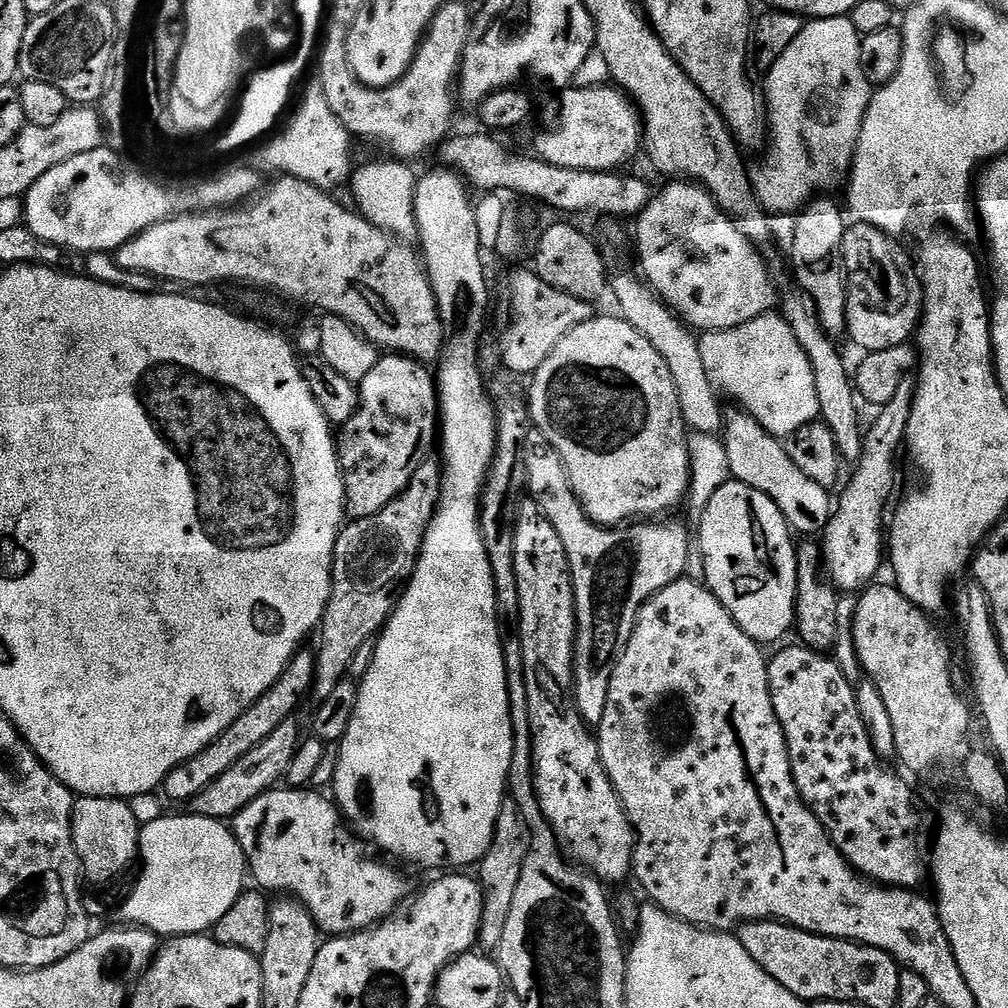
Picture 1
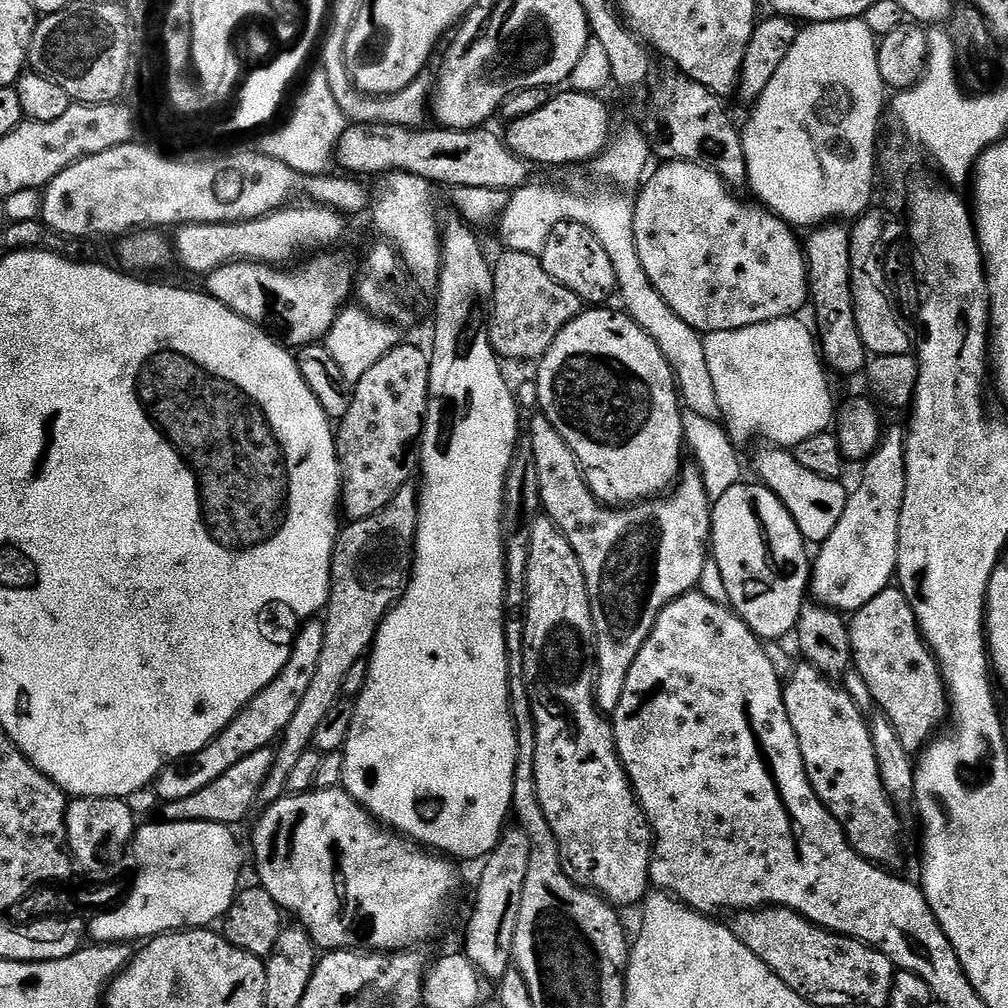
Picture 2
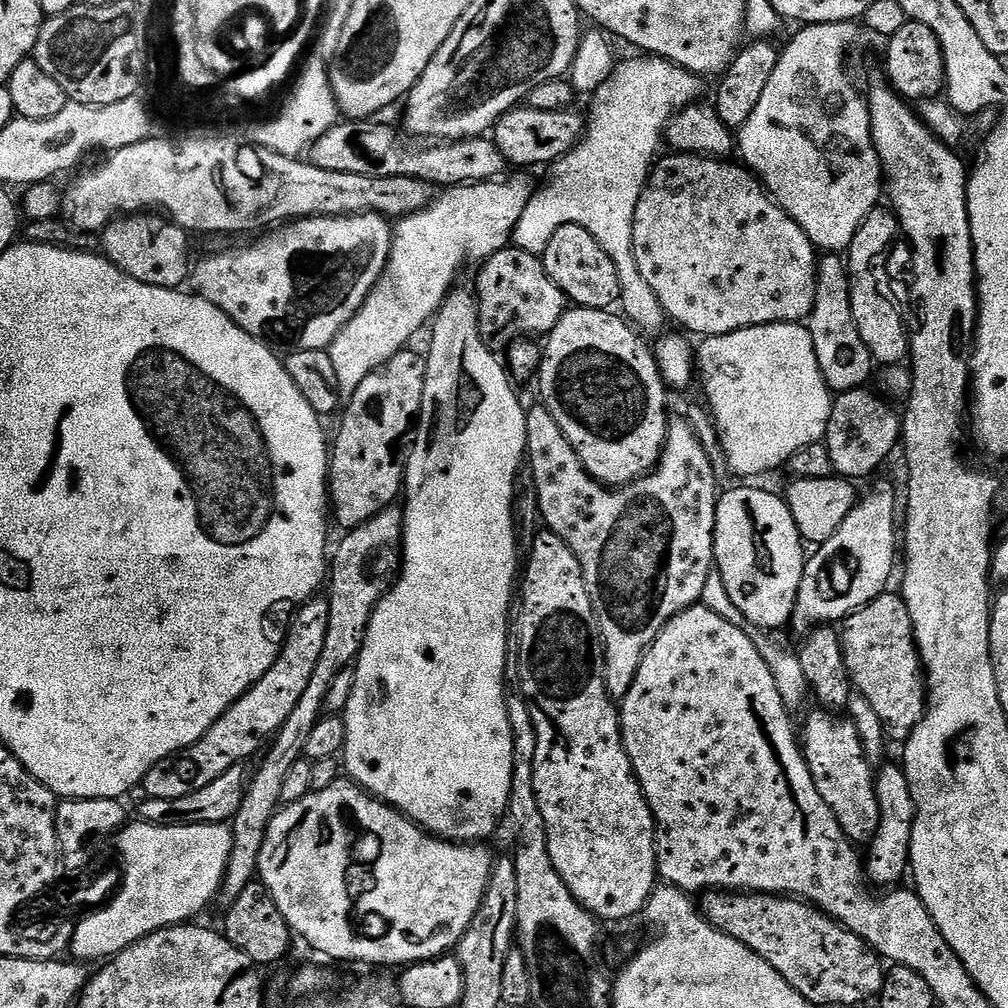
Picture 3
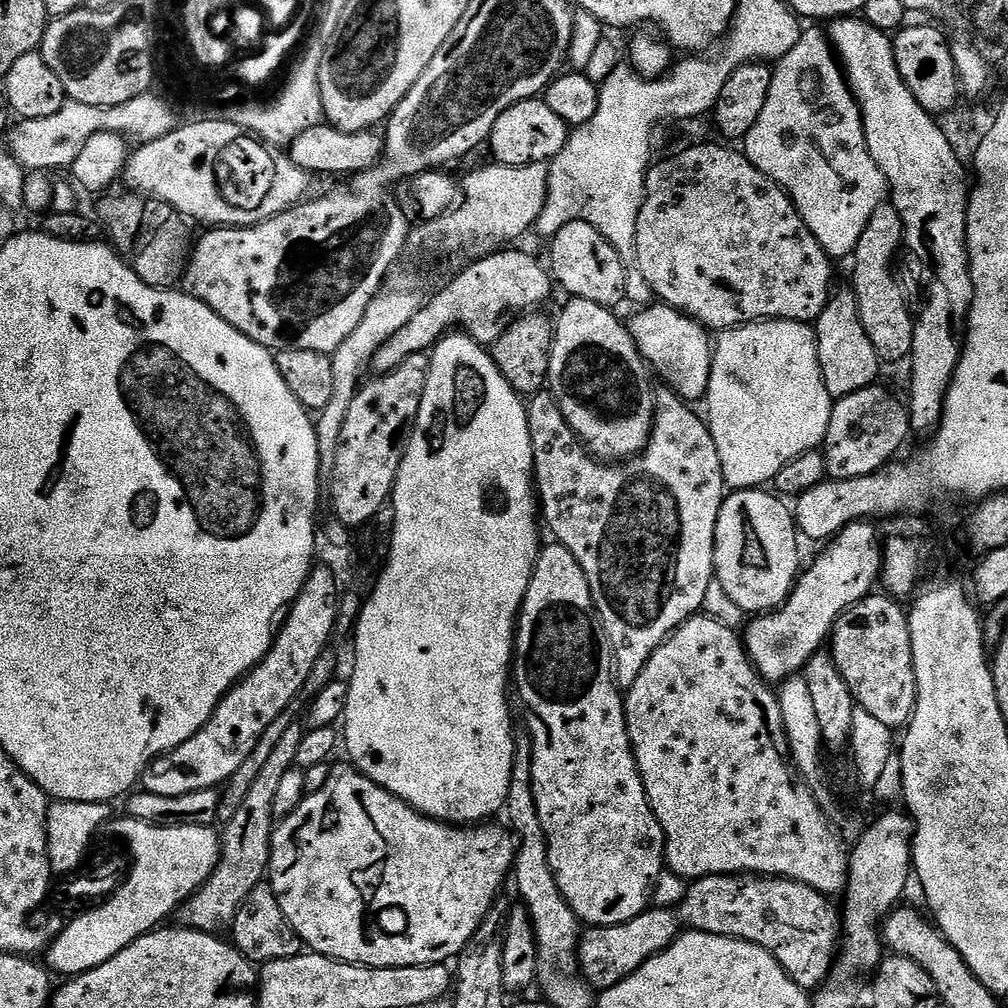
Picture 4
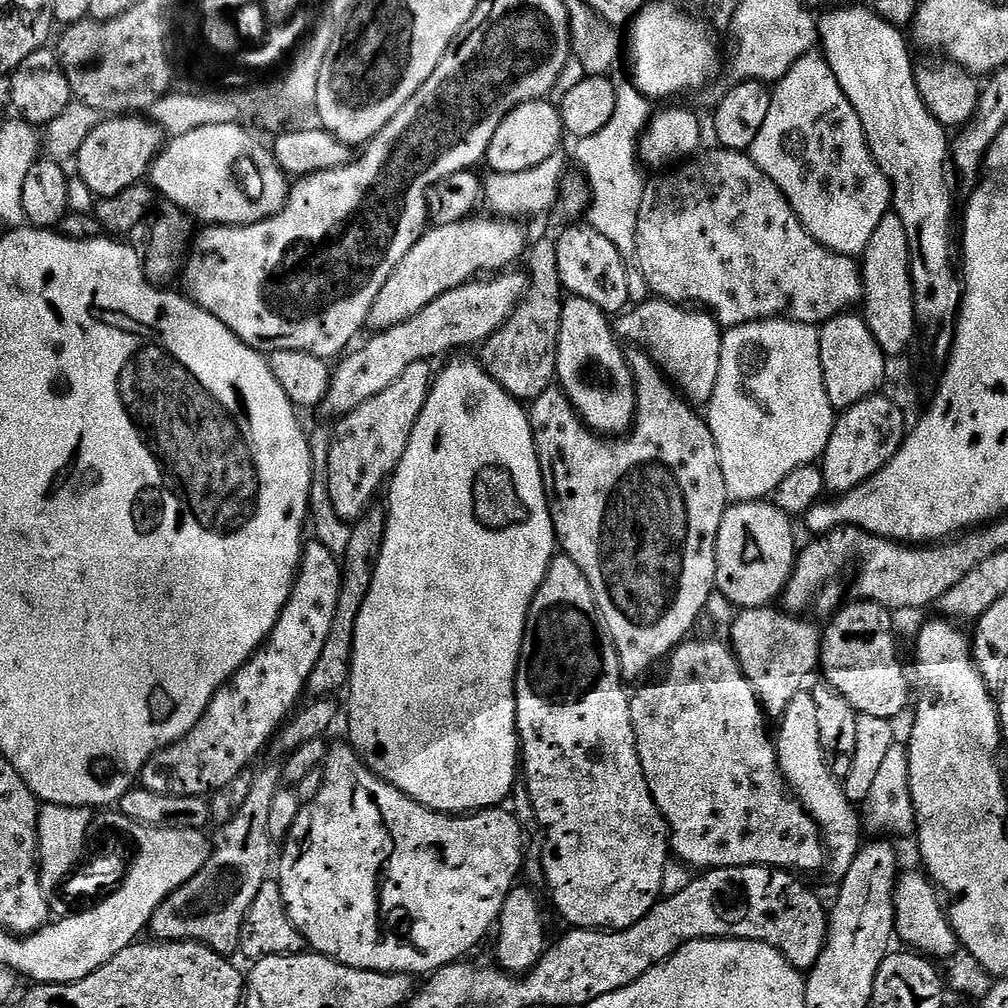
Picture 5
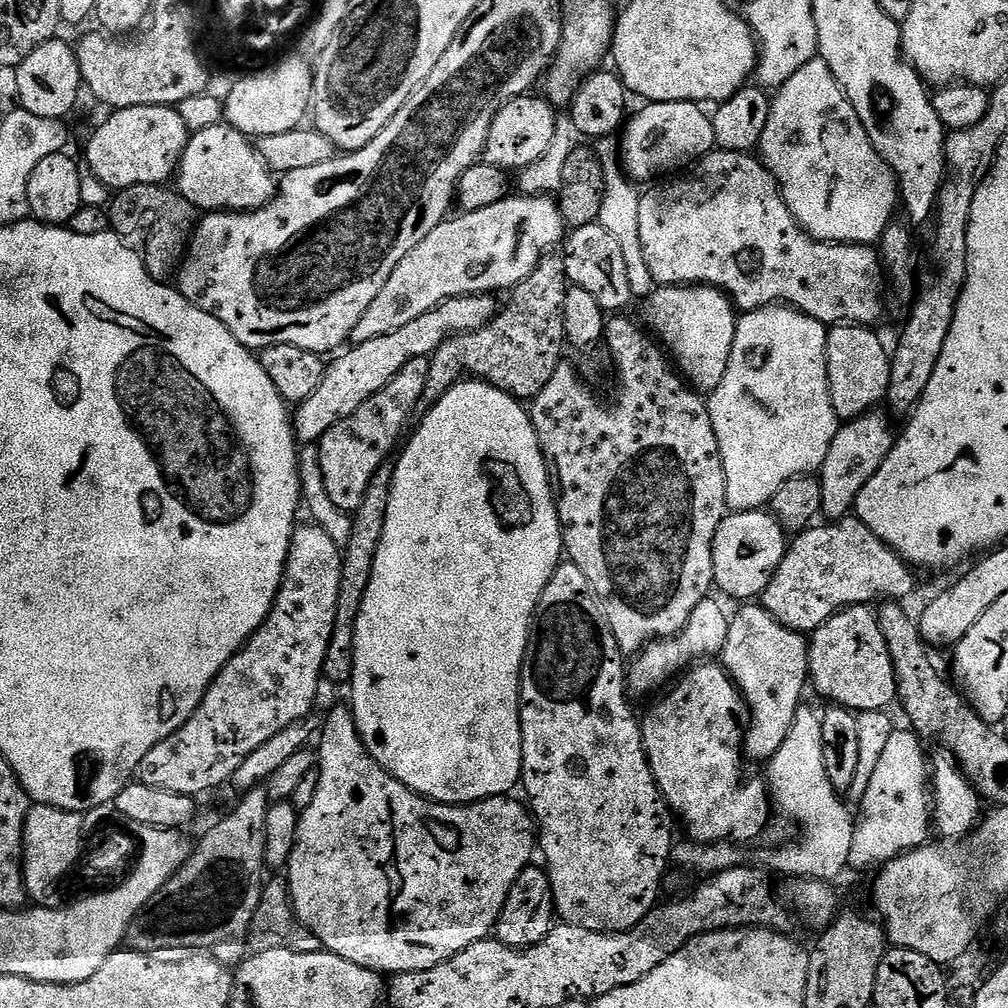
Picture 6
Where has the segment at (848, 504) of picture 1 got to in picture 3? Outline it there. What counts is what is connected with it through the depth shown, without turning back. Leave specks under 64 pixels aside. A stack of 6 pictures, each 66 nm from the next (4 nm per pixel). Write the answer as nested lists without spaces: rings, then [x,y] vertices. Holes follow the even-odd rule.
[[[884,480],[857,499],[850,514],[844,516],[842,526],[813,551],[816,552],[813,556],[811,553],[807,557],[791,627],[796,627],[800,634],[807,634],[817,626],[835,625],[884,595],[892,567],[898,564],[898,516],[896,520],[895,512],[896,496]]]

